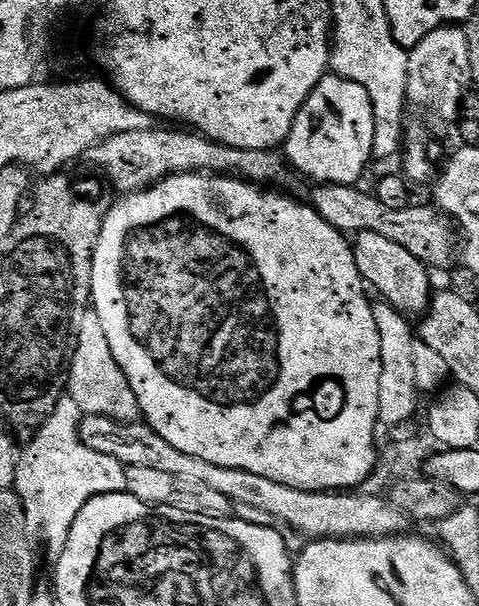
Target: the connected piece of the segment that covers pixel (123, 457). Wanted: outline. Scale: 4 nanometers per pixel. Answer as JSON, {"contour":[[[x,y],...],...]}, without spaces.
{"contour":[[[87,415],[84,416],[82,422],[79,423],[79,437],[87,447],[91,447],[93,451],[99,451],[103,455],[112,456],[117,459],[124,466],[132,465],[133,467],[149,467],[153,471],[166,471],[168,475],[178,475],[180,479],[193,479],[193,483],[206,483],[213,491],[218,491],[221,495],[229,495],[229,499],[234,501],[236,506],[247,509],[256,509],[259,513],[264,513],[267,517],[276,517],[280,521],[280,526],[288,525],[291,529],[296,529],[299,533],[304,533],[307,539],[330,539],[332,541],[349,541],[352,539],[370,539],[372,537],[393,537],[396,535],[403,535],[408,532],[409,518],[400,511],[396,505],[391,504],[386,496],[383,497],[366,497],[365,494],[359,493],[363,491],[332,491],[330,493],[314,493],[313,491],[305,491],[304,489],[294,489],[285,483],[277,483],[273,479],[265,479],[265,475],[253,475],[253,471],[241,471],[237,467],[217,467],[217,463],[205,463],[205,459],[197,459],[197,455],[185,455],[185,451],[177,451],[177,447],[173,447],[173,443],[161,439],[161,435],[157,435],[157,431],[153,431],[150,425],[146,423],[136,423],[133,421],[118,421],[112,417],[105,415]]]}

